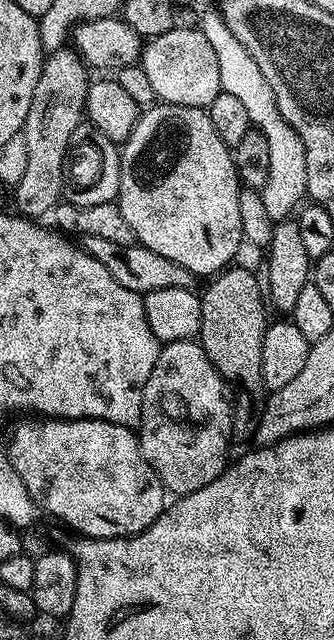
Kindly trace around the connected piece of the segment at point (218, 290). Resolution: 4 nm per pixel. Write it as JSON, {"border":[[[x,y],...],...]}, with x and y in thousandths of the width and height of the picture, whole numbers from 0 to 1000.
{"border":[[[683,417],[653,427],[623,442],[635,444],[605,452],[602,516],[590,534],[671,595],[707,594],[757,623],[784,627],[793,608],[781,584],[781,534],[793,534],[793,514],[805,505],[802,477],[793,473],[778,433],[772,438],[746,420],[704,417]]]}

